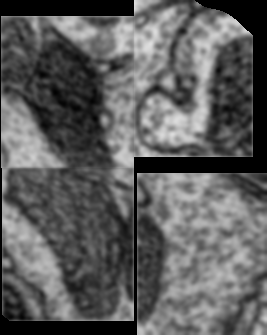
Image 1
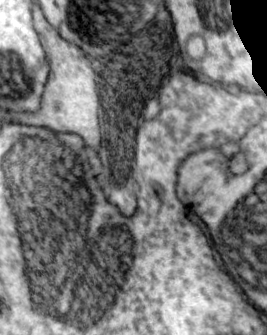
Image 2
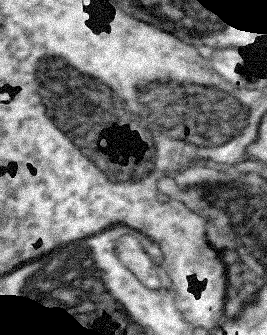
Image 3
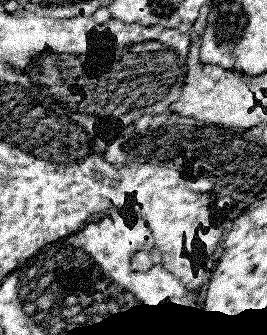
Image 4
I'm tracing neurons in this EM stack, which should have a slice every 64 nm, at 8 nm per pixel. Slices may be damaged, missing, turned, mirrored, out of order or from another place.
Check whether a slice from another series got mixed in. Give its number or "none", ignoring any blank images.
none

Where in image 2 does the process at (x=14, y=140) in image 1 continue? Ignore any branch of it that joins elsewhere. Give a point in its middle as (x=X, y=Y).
(x=71, y=103)

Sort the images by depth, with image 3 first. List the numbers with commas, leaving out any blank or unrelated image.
3, 4, 2, 1

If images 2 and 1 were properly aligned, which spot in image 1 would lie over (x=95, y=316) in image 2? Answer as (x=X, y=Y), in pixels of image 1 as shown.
(x=148, y=312)

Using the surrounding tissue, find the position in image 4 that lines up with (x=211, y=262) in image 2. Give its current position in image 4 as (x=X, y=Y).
(x=47, y=238)

